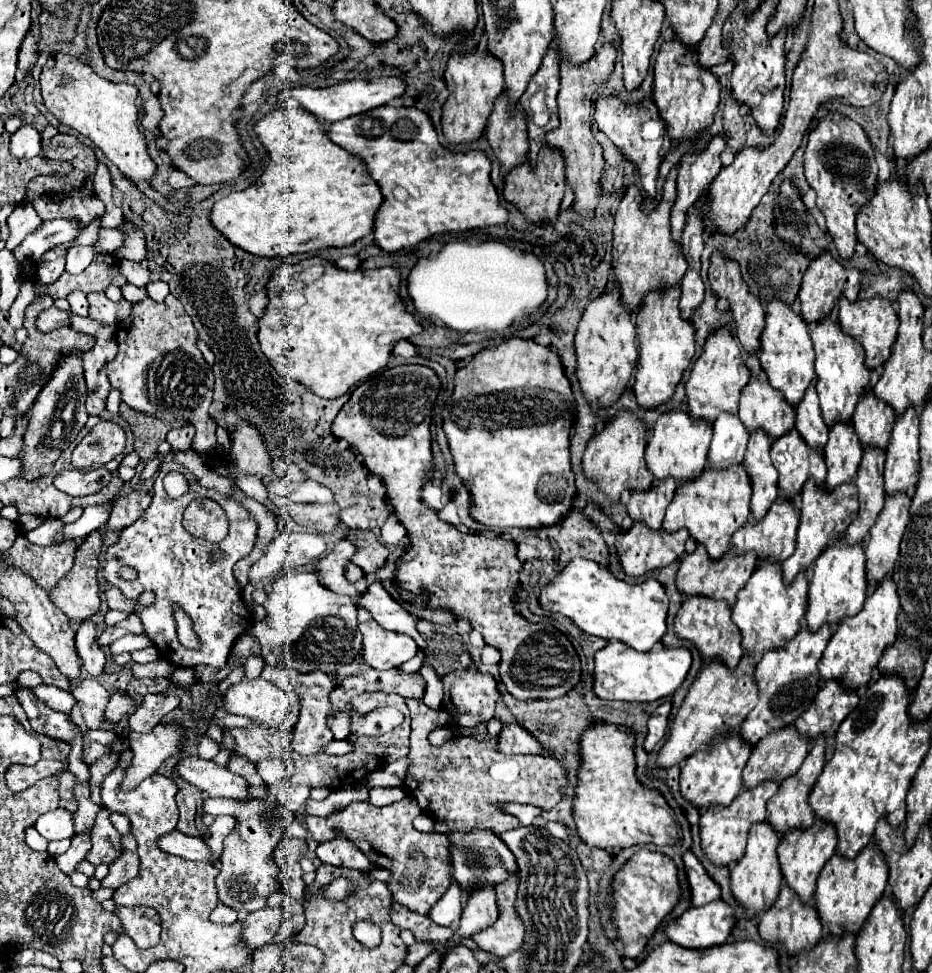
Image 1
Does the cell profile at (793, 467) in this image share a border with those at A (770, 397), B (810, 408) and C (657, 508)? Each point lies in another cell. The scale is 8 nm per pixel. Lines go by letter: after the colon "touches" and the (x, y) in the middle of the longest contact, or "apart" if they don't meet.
A: touches (784, 433)
B: touches (805, 440)
C: apart

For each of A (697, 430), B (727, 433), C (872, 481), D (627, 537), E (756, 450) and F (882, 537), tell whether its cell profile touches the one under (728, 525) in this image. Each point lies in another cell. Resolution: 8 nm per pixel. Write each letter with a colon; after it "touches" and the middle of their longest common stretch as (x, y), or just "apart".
A: touches (694, 477)
B: touches (726, 467)
C: apart
D: touches (677, 530)
E: touches (751, 487)
F: apart

